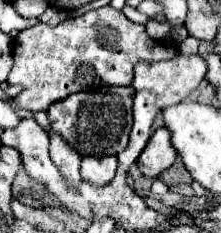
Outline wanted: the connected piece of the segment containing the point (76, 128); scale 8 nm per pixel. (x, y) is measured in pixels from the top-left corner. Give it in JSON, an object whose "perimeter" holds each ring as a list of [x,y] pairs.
{"perimeter":[[[103,87],[69,95],[49,107],[47,115],[51,121],[51,129],[65,141],[69,141],[81,155],[117,155],[127,147],[129,141],[133,125],[133,95],[133,87]]]}

